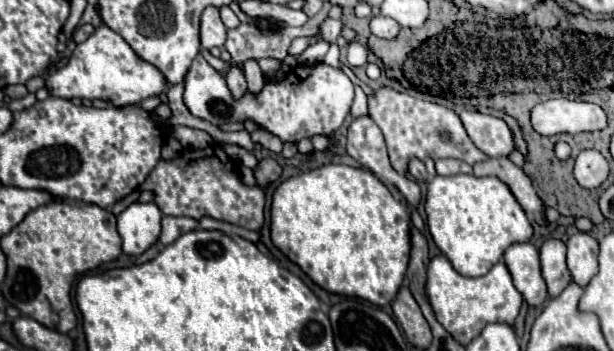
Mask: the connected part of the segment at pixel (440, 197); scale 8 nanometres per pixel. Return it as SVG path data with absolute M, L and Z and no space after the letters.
M434 176L428 182L424 208L434 244L462 276L484 276L510 244L530 242L532 238L532 224L526 212L520 208L510 188L494 176Z

